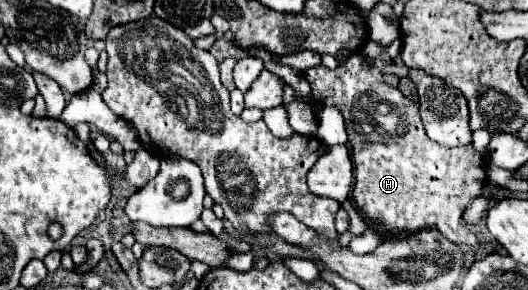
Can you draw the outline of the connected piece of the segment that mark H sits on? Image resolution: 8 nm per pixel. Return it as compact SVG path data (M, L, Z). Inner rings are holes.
M352 56L346 64L338 66L336 70L328 70L326 66L312 66L304 72L304 78L312 84L312 100L322 102L324 106L336 106L348 130L348 144L352 148L352 162L354 162L354 190L352 190L352 204L366 216L370 224L376 224L384 230L386 236L408 236L412 232L420 232L424 228L438 228L448 240L456 244L476 244L476 236L464 228L462 214L466 206L480 194L486 182L486 166L484 154L476 152L472 144L460 148L444 148L432 142L422 126L420 120L420 106L404 98L398 88L388 86L382 80L378 68L366 70L362 66L360 56Z

